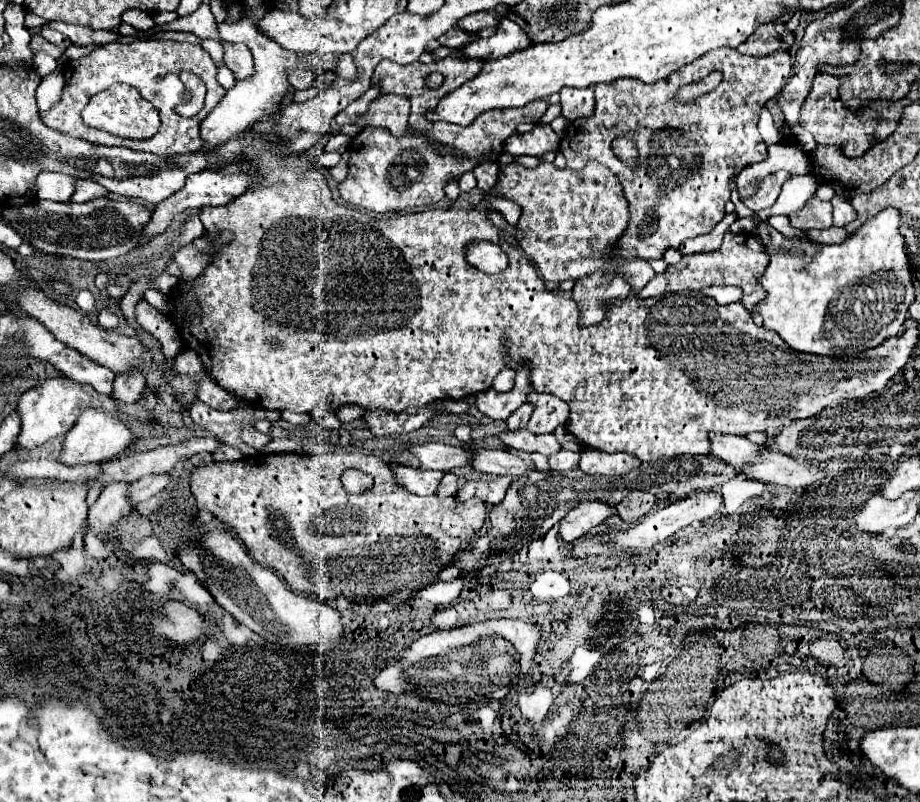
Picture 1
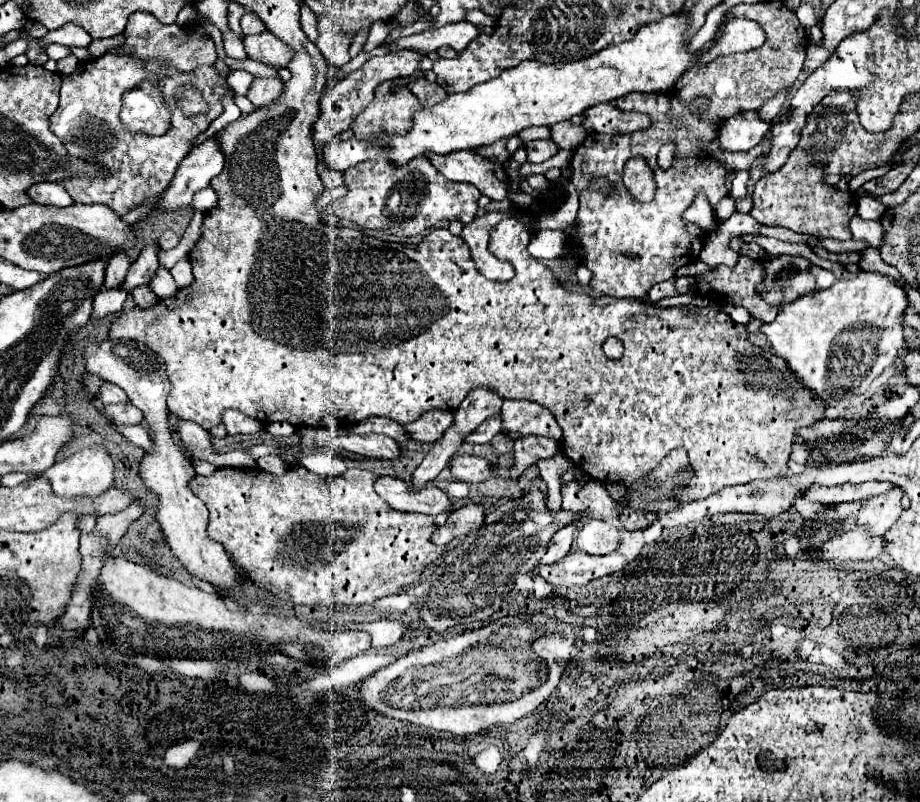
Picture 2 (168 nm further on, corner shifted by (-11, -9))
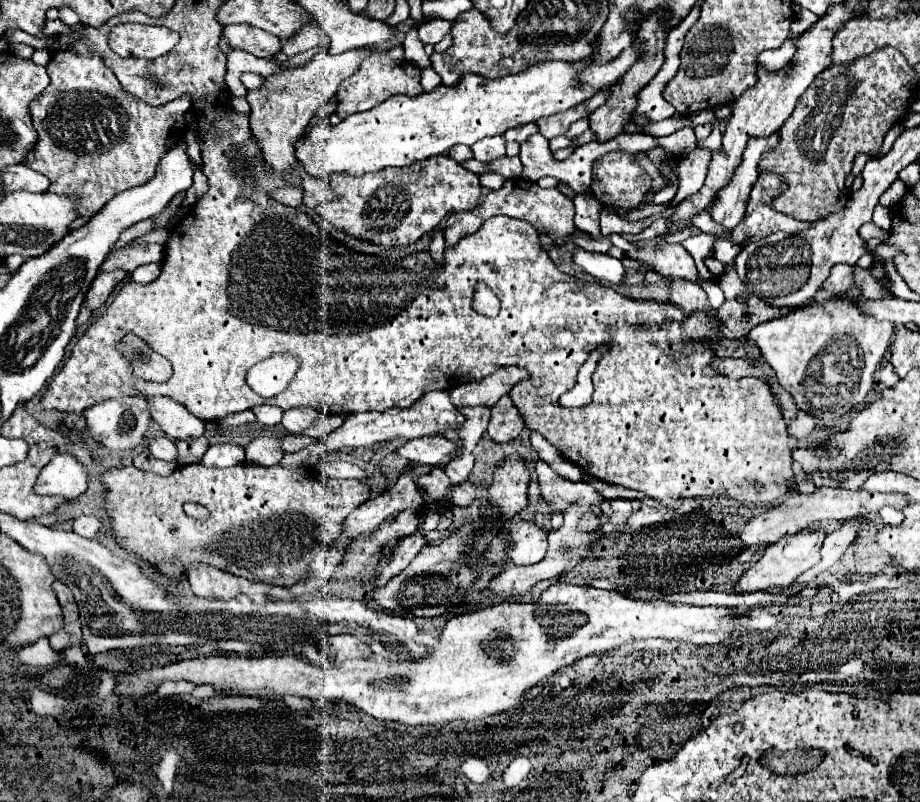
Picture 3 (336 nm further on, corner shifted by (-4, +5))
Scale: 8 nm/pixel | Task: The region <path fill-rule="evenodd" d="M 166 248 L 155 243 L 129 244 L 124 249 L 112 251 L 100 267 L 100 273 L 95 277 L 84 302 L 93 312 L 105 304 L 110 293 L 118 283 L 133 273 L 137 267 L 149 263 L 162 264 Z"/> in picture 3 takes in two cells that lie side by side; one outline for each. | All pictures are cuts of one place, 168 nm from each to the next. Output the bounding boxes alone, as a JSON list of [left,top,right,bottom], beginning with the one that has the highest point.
[[100,242,166,274],[84,269,129,312]]

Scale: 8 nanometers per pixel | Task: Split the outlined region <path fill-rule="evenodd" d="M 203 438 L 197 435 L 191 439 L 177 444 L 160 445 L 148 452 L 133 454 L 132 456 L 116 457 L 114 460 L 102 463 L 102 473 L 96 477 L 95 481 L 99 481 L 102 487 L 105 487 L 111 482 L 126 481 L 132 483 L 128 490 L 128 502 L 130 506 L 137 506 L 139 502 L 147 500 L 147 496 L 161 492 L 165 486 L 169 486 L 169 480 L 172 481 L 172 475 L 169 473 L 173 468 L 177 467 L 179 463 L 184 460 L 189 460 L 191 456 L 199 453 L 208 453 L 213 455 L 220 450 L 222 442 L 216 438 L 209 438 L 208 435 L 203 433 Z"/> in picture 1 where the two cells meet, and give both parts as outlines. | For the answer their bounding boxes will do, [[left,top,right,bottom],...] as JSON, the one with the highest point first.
[[95,433,222,487],[128,473,172,506]]

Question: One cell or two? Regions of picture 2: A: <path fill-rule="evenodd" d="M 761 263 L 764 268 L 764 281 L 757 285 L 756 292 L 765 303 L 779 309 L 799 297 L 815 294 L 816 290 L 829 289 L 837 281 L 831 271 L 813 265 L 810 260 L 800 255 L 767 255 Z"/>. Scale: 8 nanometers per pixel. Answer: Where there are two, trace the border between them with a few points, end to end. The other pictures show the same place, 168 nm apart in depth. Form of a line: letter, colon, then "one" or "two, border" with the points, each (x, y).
A: two, border (813, 265), (810, 268), (810, 273), (814, 277), (818, 289)

